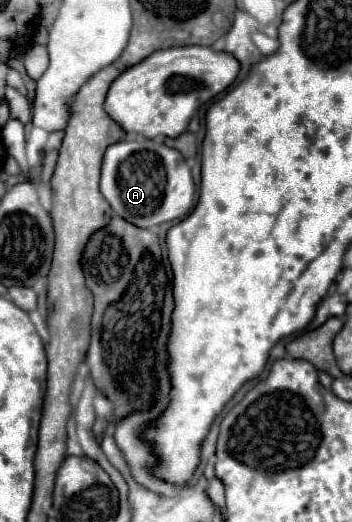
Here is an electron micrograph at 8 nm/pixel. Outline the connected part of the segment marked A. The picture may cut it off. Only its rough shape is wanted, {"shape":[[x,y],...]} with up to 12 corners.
{"shape":[[107,148],[101,194],[151,228],[185,218],[195,184],[179,150]]}

